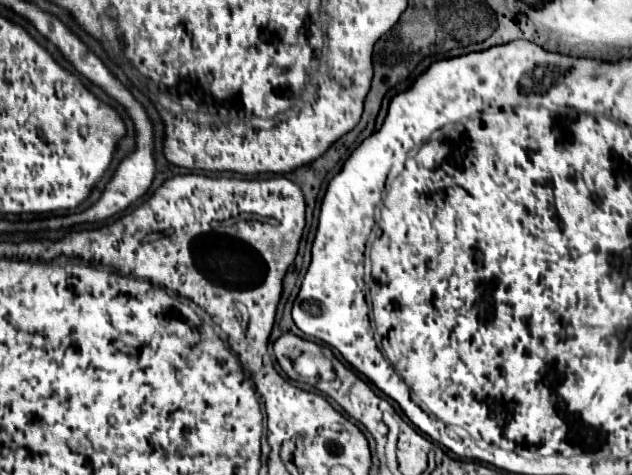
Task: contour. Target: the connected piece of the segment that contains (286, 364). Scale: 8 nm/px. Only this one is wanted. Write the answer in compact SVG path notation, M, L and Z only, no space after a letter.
M284 334L284 336L280 336L276 342L274 342L274 354L276 354L276 360L278 360L278 364L284 368L284 372L292 378L292 380L298 380L298 376L296 376L296 372L292 370L292 362L288 360L288 352L302 352L302 350L306 350L306 344L308 344L308 340L304 340L304 338L298 338L298 336L294 336L294 334Z

